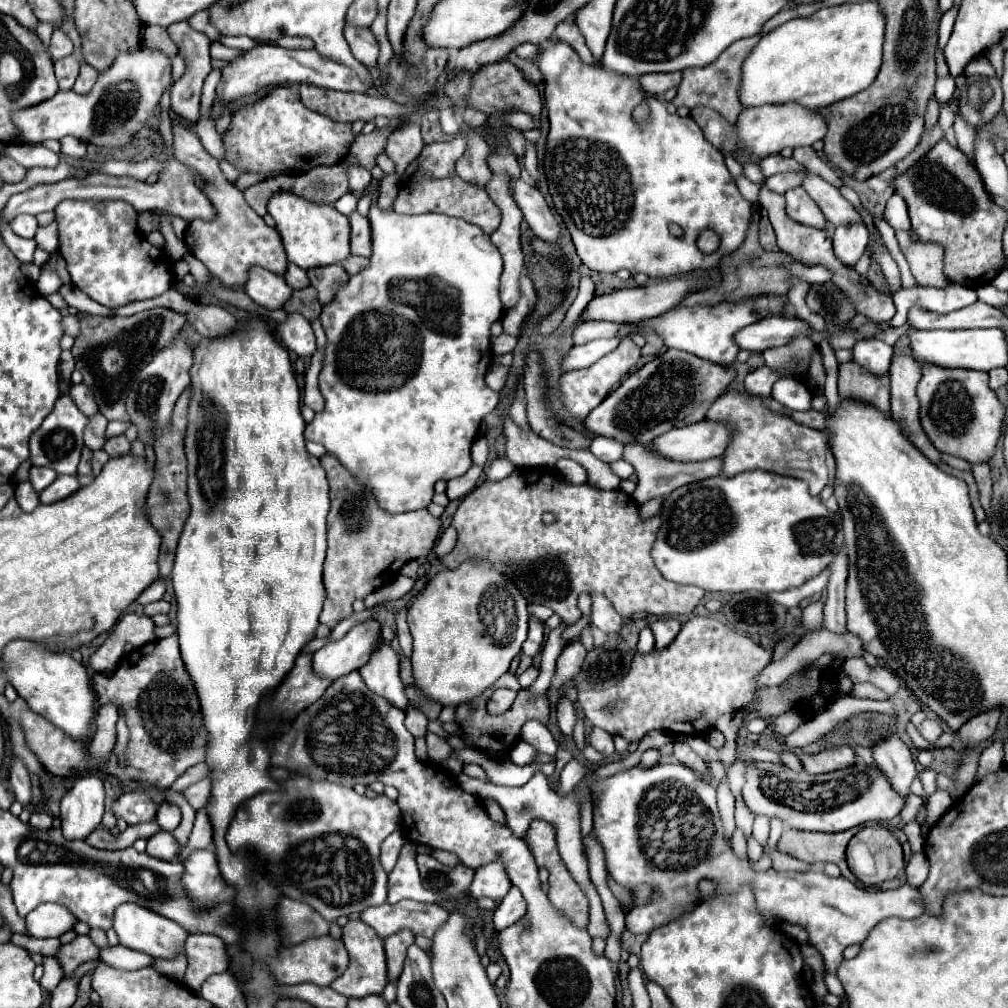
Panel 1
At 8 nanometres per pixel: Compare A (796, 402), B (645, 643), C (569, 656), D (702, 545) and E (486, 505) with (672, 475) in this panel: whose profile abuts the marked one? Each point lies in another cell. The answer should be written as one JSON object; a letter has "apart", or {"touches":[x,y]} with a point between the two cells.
{"A":"apart","B":"apart","C":"apart","D":{"touches":[691,483]},"E":{"touches":[634,500]}}

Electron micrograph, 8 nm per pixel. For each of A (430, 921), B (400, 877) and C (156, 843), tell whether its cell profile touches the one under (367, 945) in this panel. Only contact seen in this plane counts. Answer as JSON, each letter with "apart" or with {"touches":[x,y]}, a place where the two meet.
{"A":{"touches":[372,928]},"B":"apart","C":"apart"}

